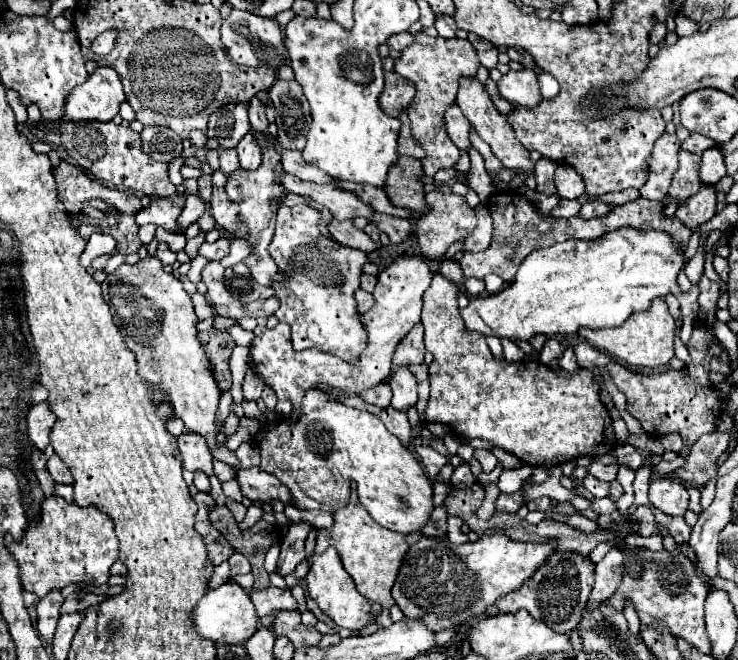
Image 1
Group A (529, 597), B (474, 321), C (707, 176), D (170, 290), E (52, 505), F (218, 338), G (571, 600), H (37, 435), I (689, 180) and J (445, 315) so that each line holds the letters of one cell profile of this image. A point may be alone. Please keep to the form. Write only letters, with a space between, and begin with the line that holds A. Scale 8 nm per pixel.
A G
B
C
D
E
F
H
I
J

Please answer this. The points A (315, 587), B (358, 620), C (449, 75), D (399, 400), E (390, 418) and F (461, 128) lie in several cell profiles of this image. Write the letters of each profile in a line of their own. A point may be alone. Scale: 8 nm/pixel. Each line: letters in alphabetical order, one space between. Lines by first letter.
A B
C
D
E
F

